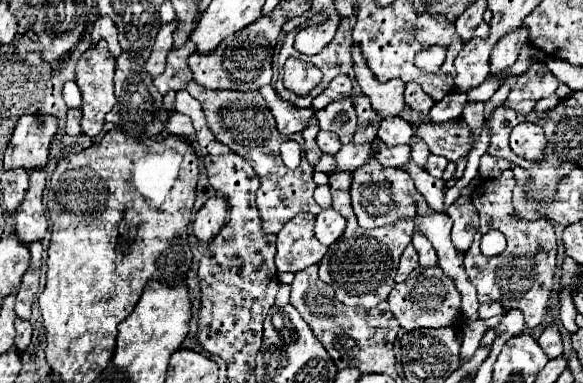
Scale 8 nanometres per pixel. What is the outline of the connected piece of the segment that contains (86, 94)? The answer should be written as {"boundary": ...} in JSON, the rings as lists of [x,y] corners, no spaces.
{"boundary":[[[99,40],[93,48],[85,50],[77,62],[77,70],[75,70],[75,82],[83,94],[83,120],[81,120],[81,128],[83,134],[87,136],[97,136],[103,130],[103,122],[105,122],[105,114],[115,106],[115,94],[113,94],[113,72],[115,72],[115,64],[117,60],[109,54],[105,40]]]}

